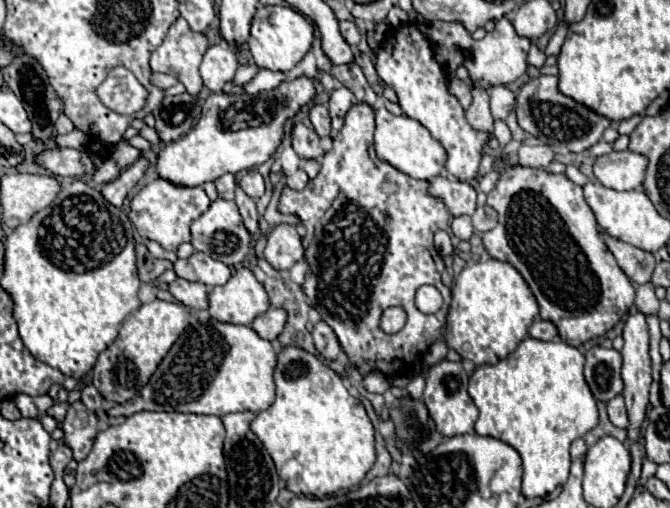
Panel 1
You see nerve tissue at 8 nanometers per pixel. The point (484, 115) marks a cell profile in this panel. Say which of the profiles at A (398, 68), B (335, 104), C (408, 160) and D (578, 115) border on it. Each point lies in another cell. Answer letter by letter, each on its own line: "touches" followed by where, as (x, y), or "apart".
A: touches (472, 126)
B: apart
C: apart
D: apart

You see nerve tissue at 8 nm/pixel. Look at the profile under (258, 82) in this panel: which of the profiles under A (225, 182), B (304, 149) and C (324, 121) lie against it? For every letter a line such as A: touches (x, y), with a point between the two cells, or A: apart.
A: apart
B: apart
C: apart

